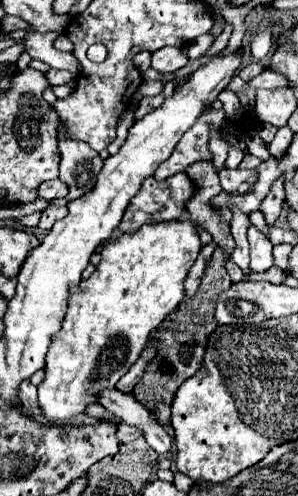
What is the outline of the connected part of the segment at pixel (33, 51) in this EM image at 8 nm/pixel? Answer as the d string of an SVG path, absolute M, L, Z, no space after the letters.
M57 32L50 33L26 33L26 51L32 59L40 59L44 61L46 65L50 67L56 67L56 69L66 69L66 71L72 71L72 75L78 75L78 63L76 63L76 57L72 53L64 53L64 51L58 51L52 43L54 39L58 37Z

